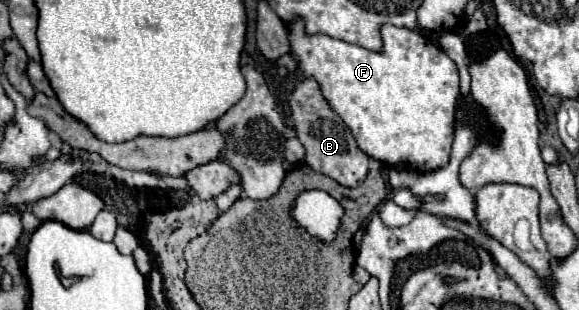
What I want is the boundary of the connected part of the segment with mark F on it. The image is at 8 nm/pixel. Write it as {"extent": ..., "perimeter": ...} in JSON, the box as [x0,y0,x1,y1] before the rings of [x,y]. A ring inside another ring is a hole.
{"extent":[287,17,459,171],"perimeter":[[[301,17],[287,23],[287,37],[291,53],[299,59],[297,71],[305,79],[315,79],[329,107],[345,121],[351,129],[359,149],[393,167],[413,171],[439,171],[449,165],[453,129],[455,129],[455,107],[459,97],[459,71],[457,65],[427,37],[415,29],[399,29],[395,25],[381,25],[381,51],[369,51],[343,43],[325,35],[307,35],[305,21]]]}

